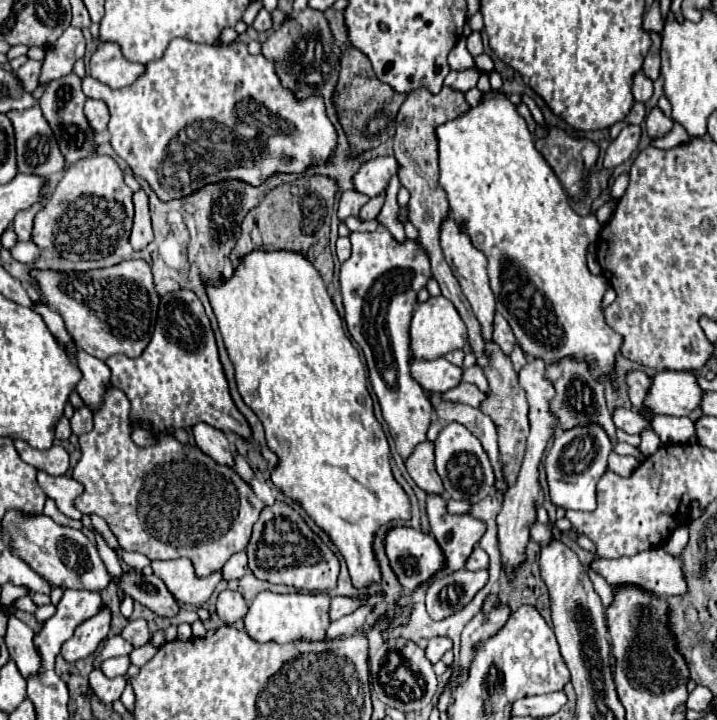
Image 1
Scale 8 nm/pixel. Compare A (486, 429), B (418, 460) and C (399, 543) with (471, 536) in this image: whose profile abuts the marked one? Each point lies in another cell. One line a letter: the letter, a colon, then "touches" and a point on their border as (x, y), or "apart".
A: apart
B: touches (436, 495)
C: touches (443, 559)

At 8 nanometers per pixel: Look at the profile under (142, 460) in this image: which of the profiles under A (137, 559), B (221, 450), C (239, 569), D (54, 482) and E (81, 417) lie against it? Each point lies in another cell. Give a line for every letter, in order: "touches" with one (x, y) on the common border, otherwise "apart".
A: touches (138, 552)
B: touches (213, 459)
C: touches (232, 555)
D: touches (79, 495)
E: touches (92, 427)

